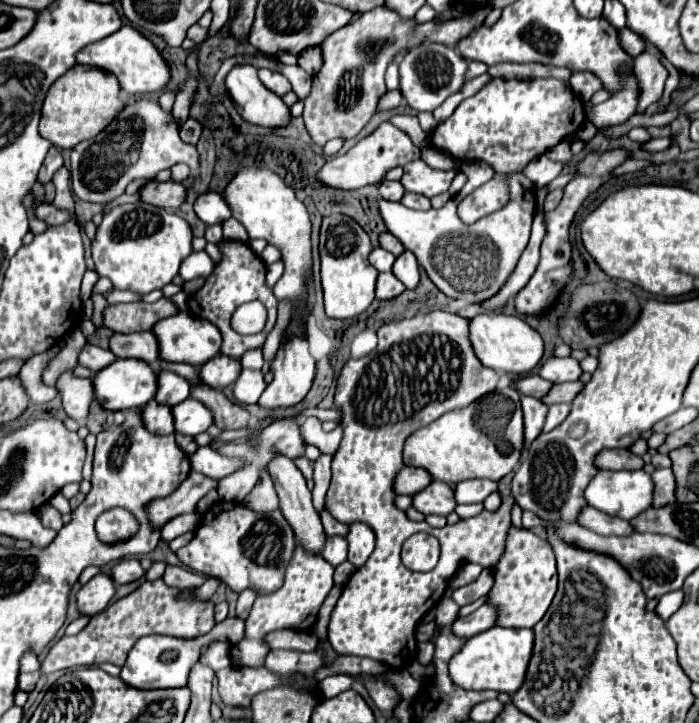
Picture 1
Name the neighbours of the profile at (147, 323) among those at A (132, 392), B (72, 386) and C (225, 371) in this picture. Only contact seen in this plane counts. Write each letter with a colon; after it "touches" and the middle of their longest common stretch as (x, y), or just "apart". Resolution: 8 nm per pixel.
A: apart
B: apart
C: apart

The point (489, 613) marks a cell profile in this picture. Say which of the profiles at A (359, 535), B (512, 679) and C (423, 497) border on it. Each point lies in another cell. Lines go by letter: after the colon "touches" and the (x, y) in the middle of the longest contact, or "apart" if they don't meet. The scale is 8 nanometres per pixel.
A: apart
B: touches (482, 631)
C: apart

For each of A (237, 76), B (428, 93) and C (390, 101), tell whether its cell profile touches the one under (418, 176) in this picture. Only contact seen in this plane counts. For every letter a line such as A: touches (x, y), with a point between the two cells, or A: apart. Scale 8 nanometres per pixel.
A: apart
B: apart
C: apart

